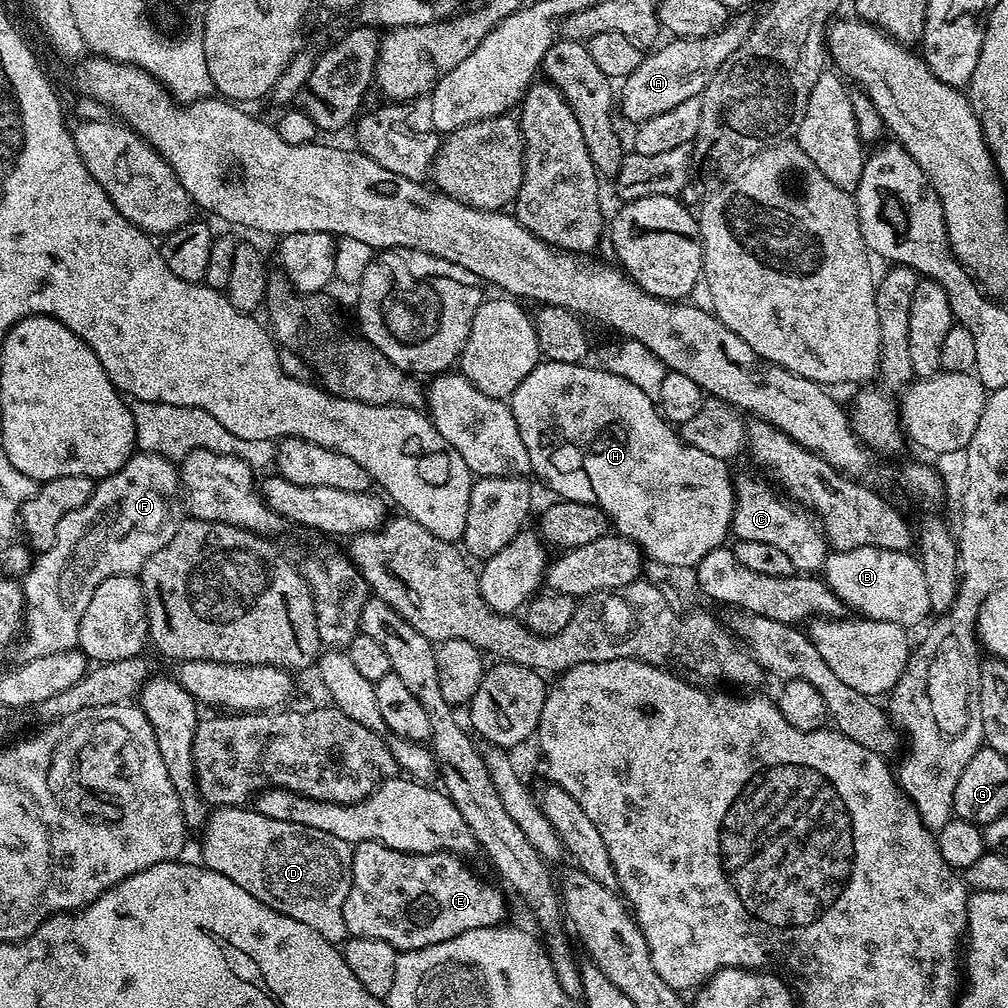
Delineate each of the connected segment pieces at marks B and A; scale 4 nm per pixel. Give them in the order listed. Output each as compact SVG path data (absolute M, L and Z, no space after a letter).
M858 546L854 550L829 551L824 560L822 579L839 598L845 609L854 611L861 617L882 622L894 622L911 626L919 620L927 621L930 616L930 594L926 590L926 578L922 574L919 559L911 551L882 550L882 546Z
M736 14L729 19L724 27L719 28L716 32L711 32L709 36L702 38L690 38L689 40L681 40L679 38L669 39L669 44L661 43L655 50L641 59L640 65L629 75L623 77L621 86L618 88L618 112L621 112L626 119L631 122L639 122L649 120L666 110L672 110L674 106L678 106L678 102L697 99L703 93L704 87L710 82L710 78L718 70L718 66L722 66L722 62L726 62L726 58L730 58L735 52L739 52L747 41L750 30L752 29L754 20L748 14Z

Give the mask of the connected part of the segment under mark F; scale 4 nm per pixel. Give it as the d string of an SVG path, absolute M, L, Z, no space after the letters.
M137 451L130 459L121 466L114 474L104 477L93 487L90 498L78 510L74 510L70 514L66 514L66 518L62 518L62 522L58 522L56 527L56 541L54 546L43 549L33 559L31 568L24 573L22 577L22 587L24 590L24 623L22 625L22 636L24 640L19 645L21 657L24 660L33 660L34 658L42 658L46 654L58 654L59 652L73 651L78 645L78 630L82 622L82 614L86 614L86 606L90 606L90 598L94 598L94 590L98 590L98 586L102 586L102 582L106 582L106 578L111 576L130 576L139 573L140 568L150 558L150 554L158 554L158 550L162 550L162 546L166 546L170 529L173 527L172 520L172 495L178 492L178 468L173 461L168 460L165 456L159 456L153 452Z

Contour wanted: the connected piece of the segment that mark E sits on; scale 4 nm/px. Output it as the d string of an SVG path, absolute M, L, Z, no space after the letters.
M373 840L355 845L352 849L352 885L344 903L349 937L378 938L390 942L390 946L401 953L458 938L458 934L466 934L466 930L501 927L508 912L503 894L482 877L475 876L460 860L463 859L459 855L450 852L399 852Z

